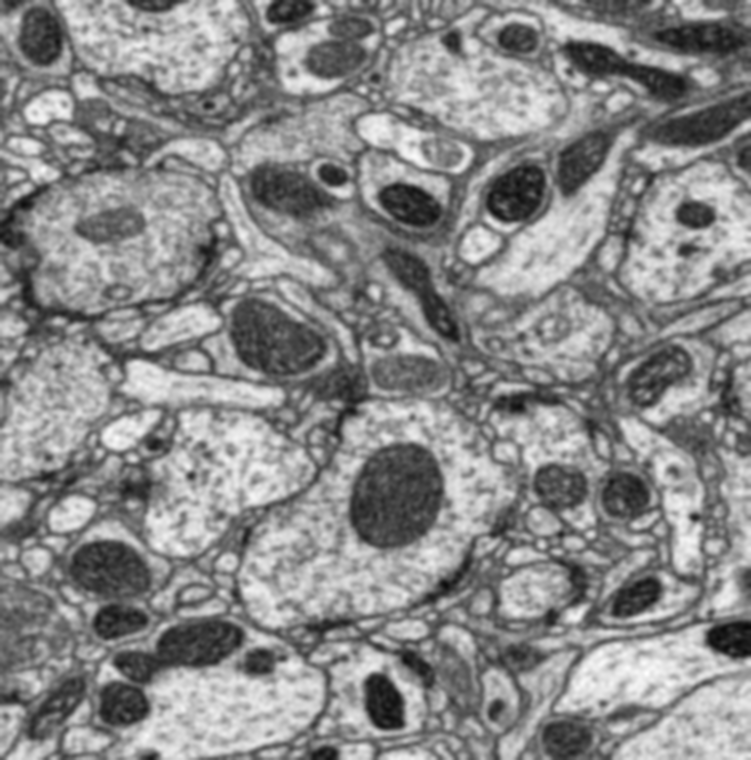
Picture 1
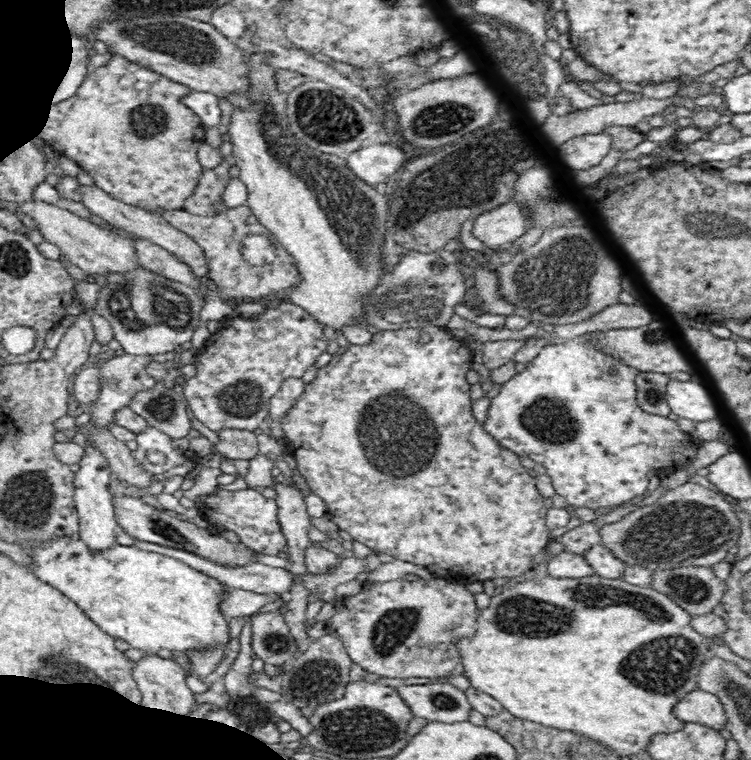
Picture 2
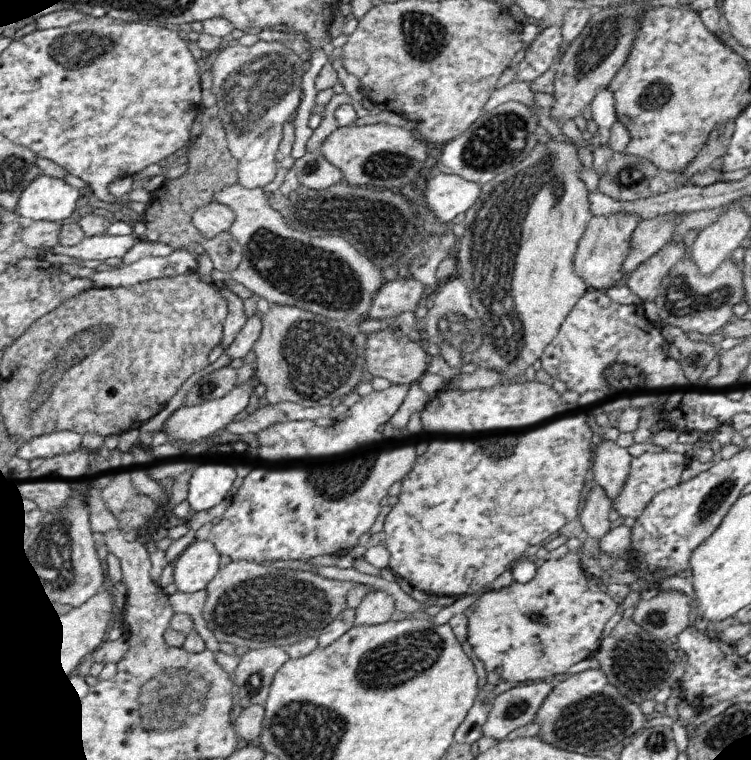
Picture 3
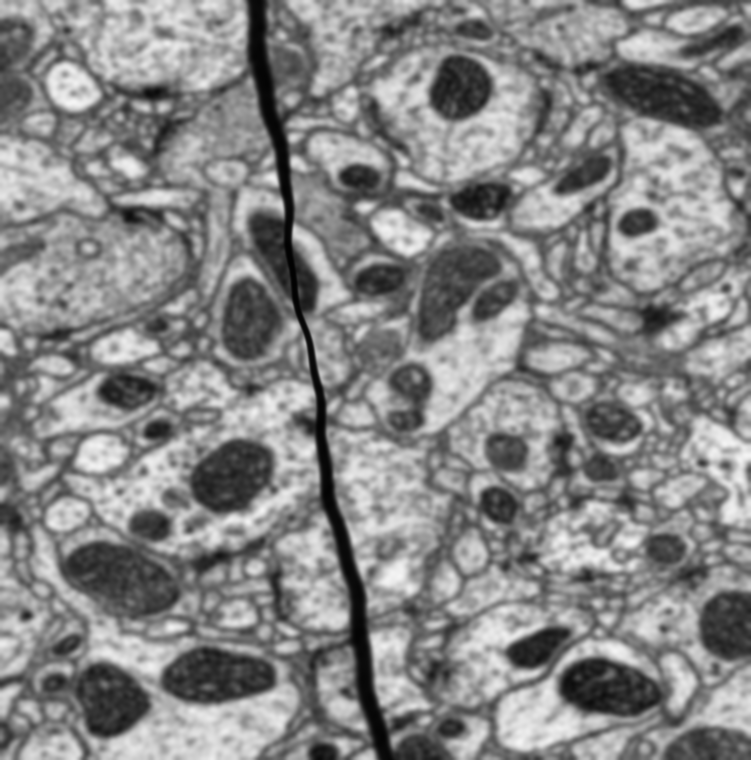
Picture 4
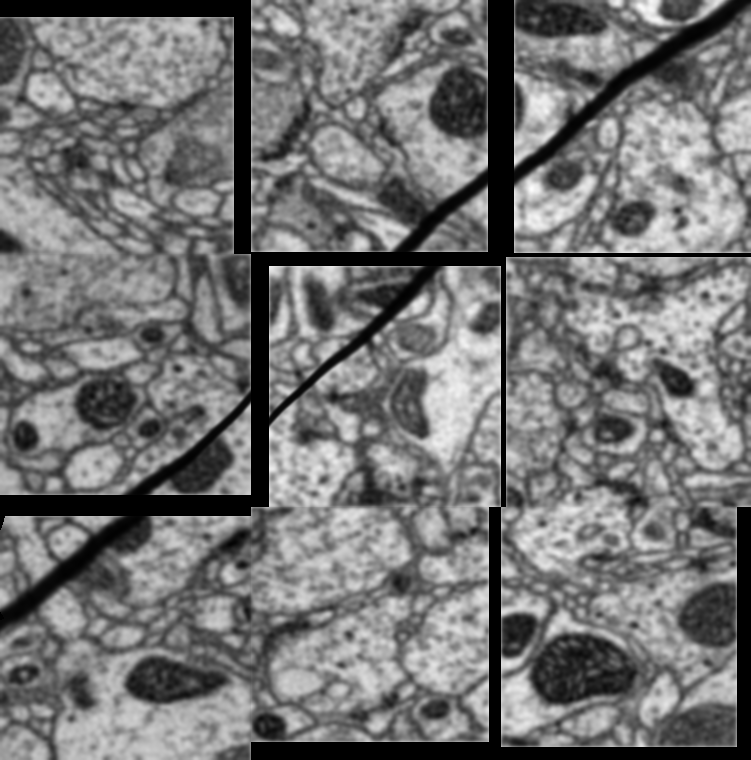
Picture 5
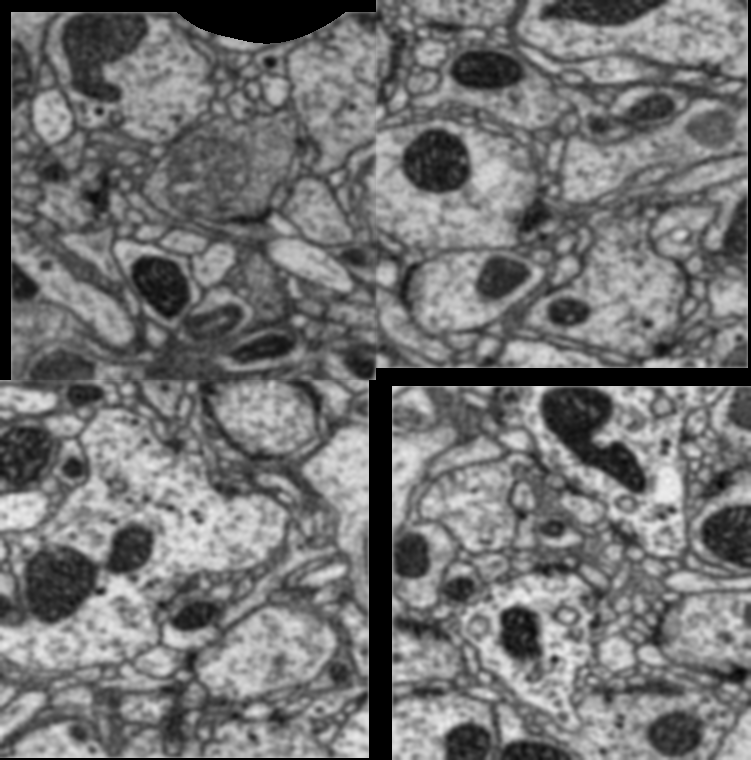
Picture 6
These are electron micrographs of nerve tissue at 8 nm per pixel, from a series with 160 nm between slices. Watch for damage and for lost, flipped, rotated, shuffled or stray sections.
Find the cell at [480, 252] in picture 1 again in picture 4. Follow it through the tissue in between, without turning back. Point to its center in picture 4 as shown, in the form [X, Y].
[396, 231]

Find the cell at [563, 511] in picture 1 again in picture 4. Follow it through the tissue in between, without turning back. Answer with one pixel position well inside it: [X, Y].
[516, 430]

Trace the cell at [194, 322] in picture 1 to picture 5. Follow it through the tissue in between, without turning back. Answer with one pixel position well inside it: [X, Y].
[107, 354]

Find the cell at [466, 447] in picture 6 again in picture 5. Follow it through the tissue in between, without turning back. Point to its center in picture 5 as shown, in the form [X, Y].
[533, 353]

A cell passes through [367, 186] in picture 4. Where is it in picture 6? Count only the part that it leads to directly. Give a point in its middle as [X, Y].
[310, 206]

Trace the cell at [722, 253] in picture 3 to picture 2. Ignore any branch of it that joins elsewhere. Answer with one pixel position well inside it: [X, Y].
[98, 251]

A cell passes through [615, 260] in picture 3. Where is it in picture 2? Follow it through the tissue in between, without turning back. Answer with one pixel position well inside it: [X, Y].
[220, 235]

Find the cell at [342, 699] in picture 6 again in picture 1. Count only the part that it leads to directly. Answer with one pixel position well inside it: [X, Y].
[372, 694]

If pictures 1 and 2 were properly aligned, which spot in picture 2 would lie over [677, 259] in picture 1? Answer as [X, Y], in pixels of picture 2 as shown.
[143, 165]

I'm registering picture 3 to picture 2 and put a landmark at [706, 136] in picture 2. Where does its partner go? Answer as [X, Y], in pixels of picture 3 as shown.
[100, 234]

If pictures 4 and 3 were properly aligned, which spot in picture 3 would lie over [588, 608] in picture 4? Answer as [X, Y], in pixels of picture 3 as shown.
[728, 466]

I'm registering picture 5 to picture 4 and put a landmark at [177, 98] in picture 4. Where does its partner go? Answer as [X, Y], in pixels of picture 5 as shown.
[147, 120]

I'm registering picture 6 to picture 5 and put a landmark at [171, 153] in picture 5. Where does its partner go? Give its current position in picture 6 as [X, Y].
[166, 195]

